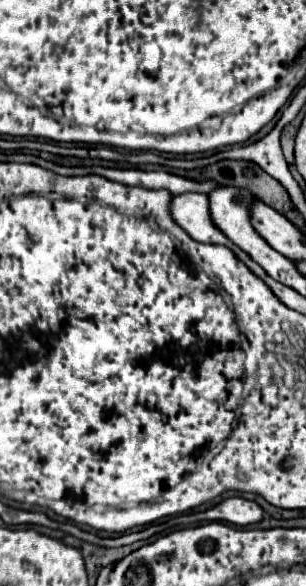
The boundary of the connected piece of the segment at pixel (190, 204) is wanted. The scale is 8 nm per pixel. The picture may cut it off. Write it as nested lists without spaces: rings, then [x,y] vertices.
[[[179,194],[171,200],[171,216],[173,220],[187,230],[187,234],[197,242],[207,244],[223,244],[231,246],[231,240],[211,224],[211,216],[207,212],[207,194]]]

